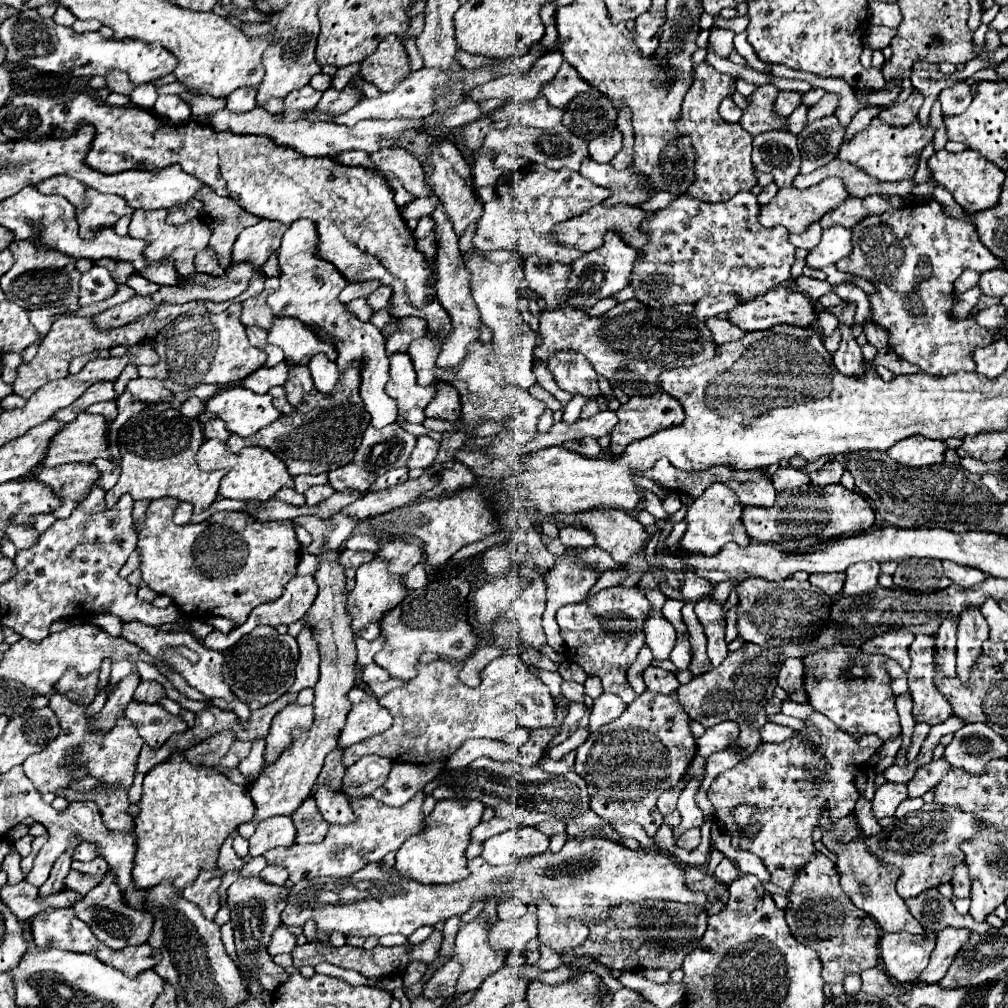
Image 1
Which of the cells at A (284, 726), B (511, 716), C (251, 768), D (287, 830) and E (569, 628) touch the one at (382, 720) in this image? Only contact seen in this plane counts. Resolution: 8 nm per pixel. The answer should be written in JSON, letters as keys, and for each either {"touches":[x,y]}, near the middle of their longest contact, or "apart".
{"A":"apart","B":{"touches":[376,733]},"C":"apart","D":"apart","E":"apart"}

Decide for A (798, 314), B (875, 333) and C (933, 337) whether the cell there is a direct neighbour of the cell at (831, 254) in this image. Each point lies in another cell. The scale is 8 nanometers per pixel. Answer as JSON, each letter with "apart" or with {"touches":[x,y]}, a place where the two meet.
{"A":"apart","B":"apart","C":{"touches":[851,248]}}

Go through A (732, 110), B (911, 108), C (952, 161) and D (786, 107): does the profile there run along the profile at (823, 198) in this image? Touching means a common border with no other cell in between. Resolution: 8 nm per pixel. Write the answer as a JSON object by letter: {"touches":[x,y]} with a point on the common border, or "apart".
{"A":"apart","B":"apart","C":"apart","D":"apart"}

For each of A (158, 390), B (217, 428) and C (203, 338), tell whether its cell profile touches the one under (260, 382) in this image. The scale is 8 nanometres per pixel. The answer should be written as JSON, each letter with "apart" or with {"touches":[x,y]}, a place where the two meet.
{"A":"apart","B":"apart","C":{"touches":[252,373]}}

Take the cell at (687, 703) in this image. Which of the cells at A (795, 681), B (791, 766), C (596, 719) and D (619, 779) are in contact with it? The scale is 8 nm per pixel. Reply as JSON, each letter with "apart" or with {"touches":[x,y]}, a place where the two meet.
{"A":{"touches":[779,670]},"B":{"touches":[755,749]},"C":"apart","D":{"touches":[683,709]}}

